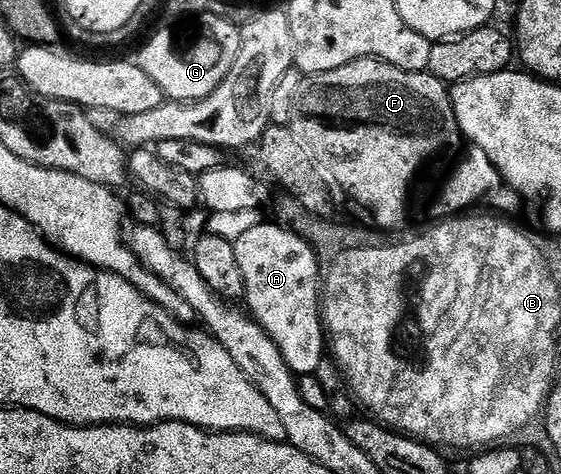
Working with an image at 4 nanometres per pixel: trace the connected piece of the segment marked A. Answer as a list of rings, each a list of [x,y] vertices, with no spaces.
[[[260,221],[256,227],[249,228],[241,237],[234,239],[237,265],[245,281],[246,310],[261,329],[276,343],[285,364],[296,376],[313,375],[317,365],[325,358],[325,328],[321,310],[321,278],[319,261],[311,244],[297,233],[275,221]]]

